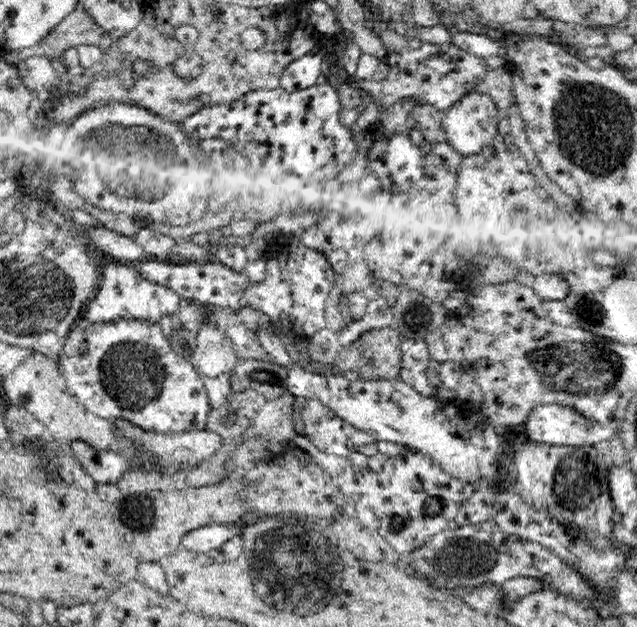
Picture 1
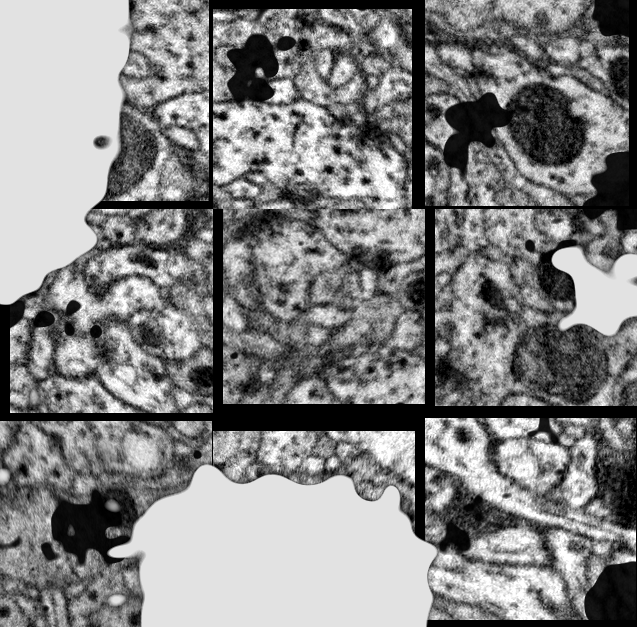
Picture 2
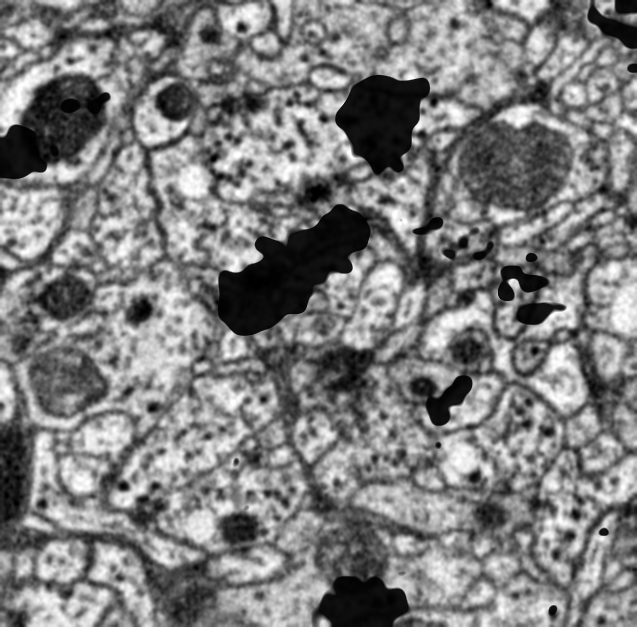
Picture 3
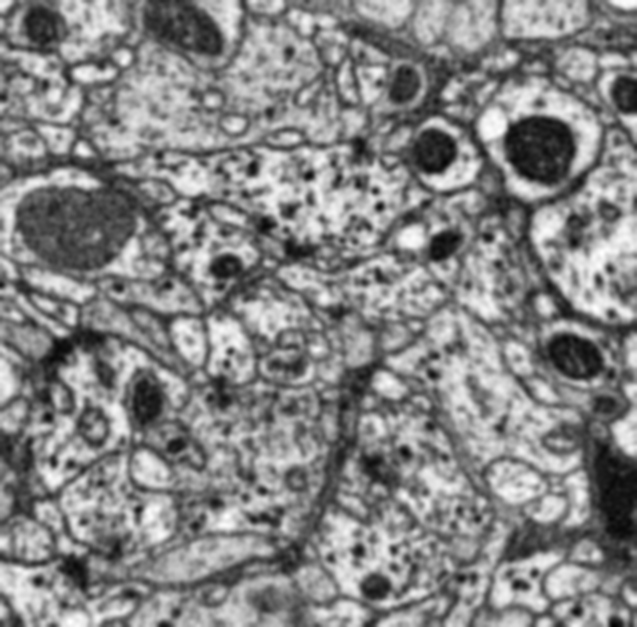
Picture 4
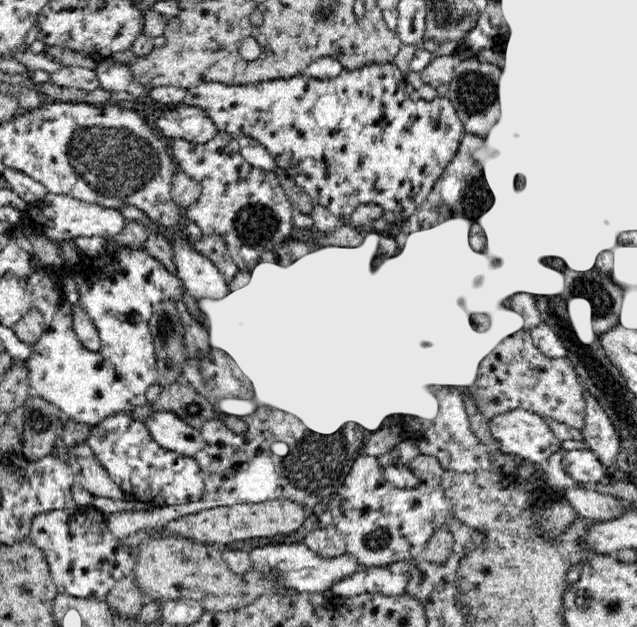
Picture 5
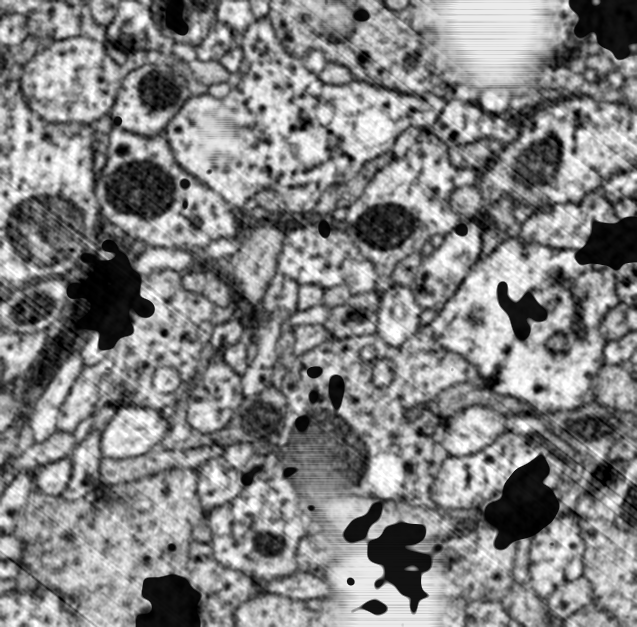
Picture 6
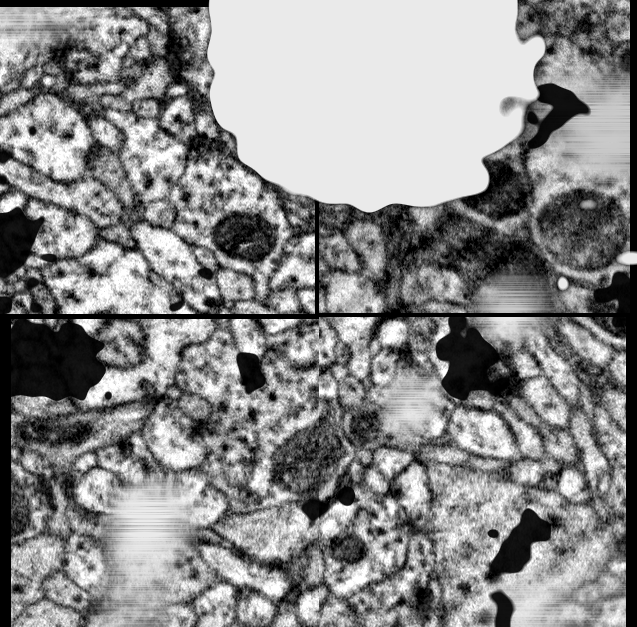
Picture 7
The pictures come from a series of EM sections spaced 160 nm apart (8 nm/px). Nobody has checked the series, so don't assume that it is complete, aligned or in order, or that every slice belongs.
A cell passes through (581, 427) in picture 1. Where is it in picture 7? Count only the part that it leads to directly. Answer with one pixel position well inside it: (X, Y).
(487, 434)

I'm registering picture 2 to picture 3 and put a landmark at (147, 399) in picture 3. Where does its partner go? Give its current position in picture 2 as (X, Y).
(485, 379)

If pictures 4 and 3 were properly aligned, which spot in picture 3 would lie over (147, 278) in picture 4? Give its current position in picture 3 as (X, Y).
(459, 224)

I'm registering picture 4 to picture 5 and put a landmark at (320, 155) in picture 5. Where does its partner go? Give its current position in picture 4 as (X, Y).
(285, 208)

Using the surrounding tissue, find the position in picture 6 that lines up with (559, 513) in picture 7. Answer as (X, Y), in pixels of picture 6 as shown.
(66, 510)

